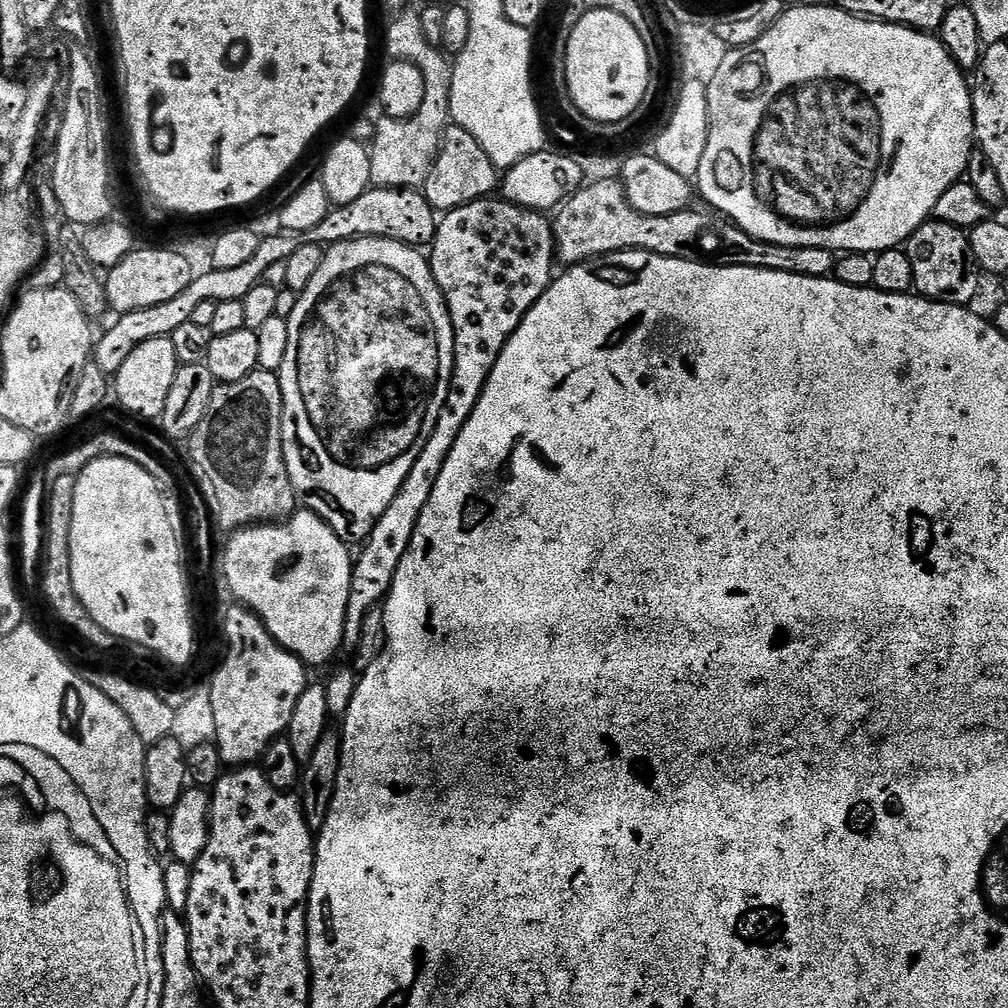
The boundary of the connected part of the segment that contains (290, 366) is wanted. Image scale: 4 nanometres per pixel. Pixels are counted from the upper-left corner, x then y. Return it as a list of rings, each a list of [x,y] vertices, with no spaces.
[[[357,238],[355,240],[347,240],[341,244],[333,244],[325,251],[322,266],[318,266],[318,274],[314,274],[314,278],[310,278],[310,286],[306,286],[306,290],[299,293],[295,297],[296,304],[300,308],[296,308],[292,313],[287,313],[288,321],[288,337],[286,338],[286,346],[284,347],[284,356],[278,362],[278,375],[281,381],[289,382],[292,380],[292,388],[290,384],[290,392],[296,396],[300,396],[300,424],[296,424],[287,429],[284,437],[284,461],[288,467],[288,477],[295,490],[299,503],[303,505],[307,511],[312,512],[315,516],[326,521],[340,539],[345,536],[361,536],[366,541],[372,533],[373,525],[379,522],[380,516],[394,502],[395,496],[398,494],[403,483],[406,482],[407,475],[410,474],[411,466],[415,462],[420,451],[426,446],[427,440],[434,434],[435,424],[438,422],[439,414],[444,409],[444,403],[448,397],[448,387],[452,385],[452,368],[454,367],[454,358],[456,355],[452,353],[454,350],[454,330],[452,329],[452,319],[448,313],[448,304],[444,300],[444,295],[440,293],[440,287],[436,284],[436,279],[432,276],[432,265],[427,259],[420,257],[421,253],[415,248],[410,248],[406,244],[400,244],[397,240],[369,240],[367,238]]]

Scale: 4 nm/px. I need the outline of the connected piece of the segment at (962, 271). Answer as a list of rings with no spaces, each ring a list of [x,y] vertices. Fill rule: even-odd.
[[[929,218],[921,228],[914,230],[912,237],[907,240],[906,251],[910,258],[910,266],[914,269],[915,291],[925,300],[937,300],[939,304],[958,304],[961,306],[973,303],[971,300],[980,292],[982,269],[974,258],[972,241],[965,229],[956,228],[935,218]]]

